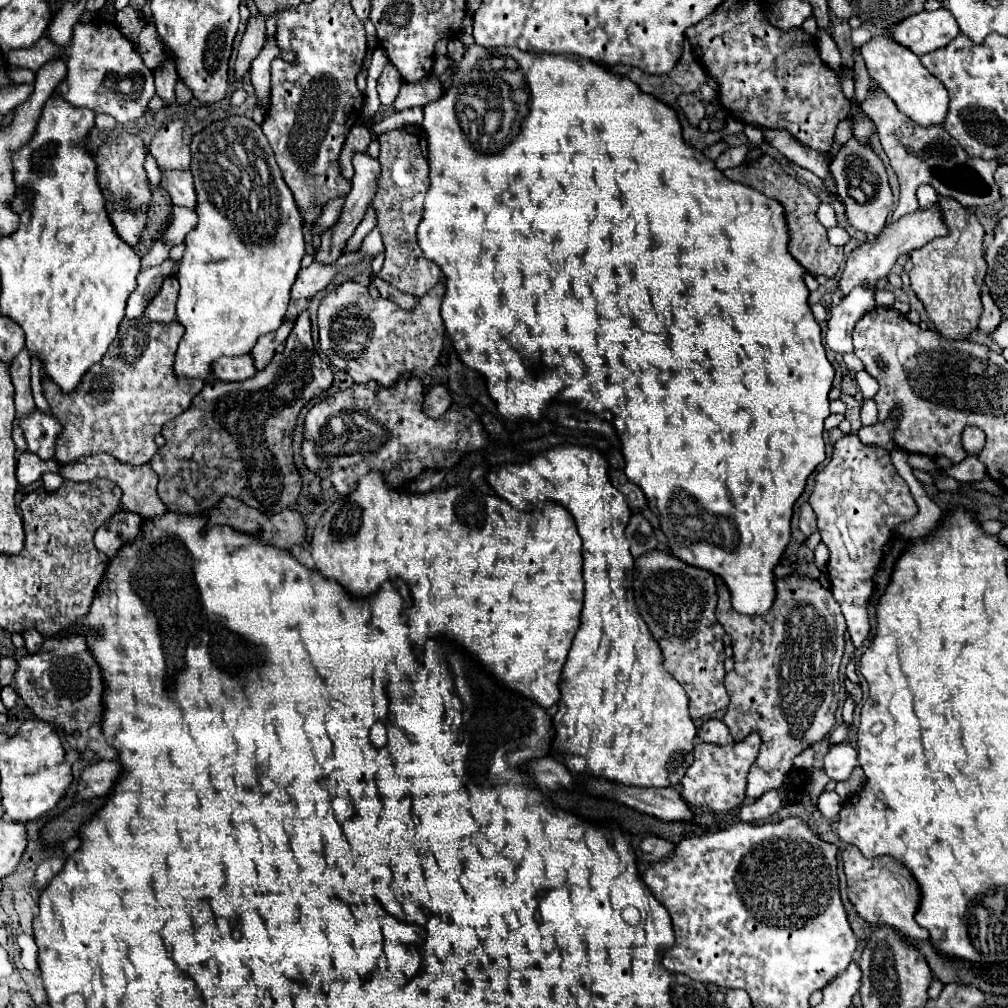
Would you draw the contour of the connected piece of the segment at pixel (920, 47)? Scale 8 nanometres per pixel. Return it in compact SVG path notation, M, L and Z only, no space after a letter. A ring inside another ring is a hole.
M940 8L936 12L920 12L908 16L886 32L892 34L896 42L910 48L916 56L924 56L950 44L960 34L960 28L950 12Z

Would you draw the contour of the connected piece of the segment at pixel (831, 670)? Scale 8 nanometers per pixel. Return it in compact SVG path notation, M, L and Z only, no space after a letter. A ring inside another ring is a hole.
M716 576L716 586L718 586L716 618L730 634L734 650L734 668L724 678L724 686L730 694L730 706L724 716L724 724L730 728L736 742L746 740L746 736L752 732L760 734L762 738L758 758L754 760L748 772L748 788L746 788L746 796L750 800L756 800L768 790L778 788L786 780L788 772L792 770L794 756L798 756L814 742L824 740L828 732L834 728L836 722L834 712L838 708L838 692L840 692L838 668L844 656L846 622L840 612L840 604L836 604L832 592L812 578L786 576L776 580L776 600L770 612L762 616L738 614L732 608L730 592L720 576Z

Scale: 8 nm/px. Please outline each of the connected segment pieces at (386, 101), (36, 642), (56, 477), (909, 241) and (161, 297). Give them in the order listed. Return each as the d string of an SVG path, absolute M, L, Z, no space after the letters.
M388 62L384 66L380 78L378 78L378 94L380 94L380 102L384 106L390 106L396 100L398 90L400 90L400 84L402 84L400 72L396 72L396 66Z
M24 630L22 638L24 638L24 646L28 652L36 652L40 648L40 644L44 642L40 632L36 632L36 630Z
M48 472L48 474L42 476L42 486L44 486L46 492L58 490L60 484L62 484L62 476L60 476L60 474L50 474L50 472Z
M936 204L928 210L916 210L912 214L906 214L898 222L886 224L886 228L874 240L864 242L848 256L846 268L844 268L840 284L838 284L842 296L850 294L856 286L876 286L876 282L890 272L890 268L896 264L896 258L900 254L908 254L914 248L920 248L920 246L928 244L930 240L934 240L938 236L946 236L946 234L948 234L948 230L946 230L946 224L942 222L942 216L940 216L940 210Z
M168 276L160 288L160 292L154 296L154 300L146 308L146 316L156 322L172 322L176 318L176 300L178 300L178 278Z

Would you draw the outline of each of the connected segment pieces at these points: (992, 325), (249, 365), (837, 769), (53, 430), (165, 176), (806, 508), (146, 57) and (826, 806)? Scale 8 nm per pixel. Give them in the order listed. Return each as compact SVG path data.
M982 292L982 306L984 306L984 312L980 316L980 324L978 328L984 332L984 334L992 334L998 324L1002 322L1002 312L996 308L996 304L990 300L988 292Z
M250 354L238 358L220 358L212 364L212 374L220 382L242 382L256 374L256 366Z
M846 742L832 746L830 752L824 756L824 772L830 780L836 782L848 780L854 766L856 766L856 748Z
M34 410L32 414L20 420L20 428L26 438L26 452L36 454L40 460L54 458L56 440L64 430L56 416Z
M160 170L162 172L162 186L172 198L172 204L194 208L196 206L196 192L194 180L190 170Z
M802 504L800 508L800 530L804 532L804 536L810 536L816 530L816 516L810 504Z
M146 24L138 36L138 42L134 42L134 44L136 44L136 52L140 54L142 62L150 70L154 70L156 64L160 64L160 60L164 60L164 56L166 56L164 44L160 42L160 36L158 36L154 24Z
M822 792L818 798L818 810L824 818L834 820L842 810L842 798L836 792Z

